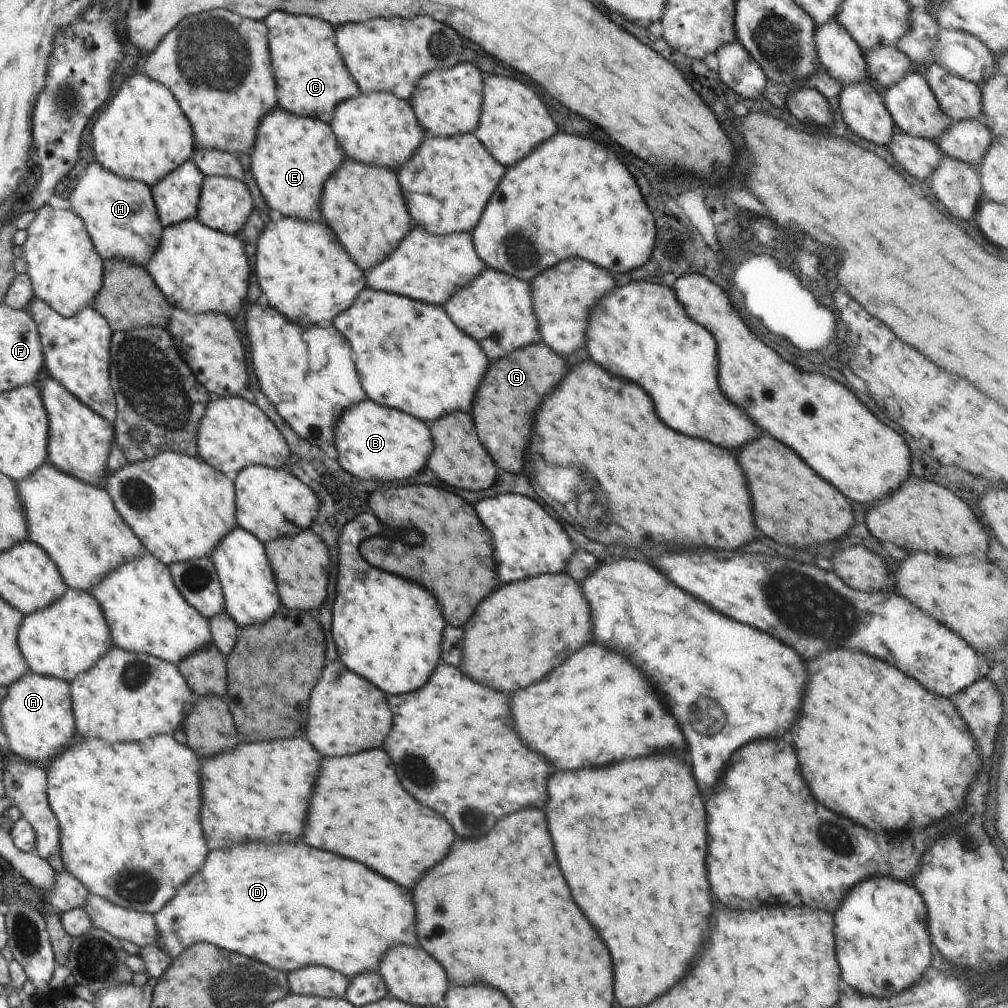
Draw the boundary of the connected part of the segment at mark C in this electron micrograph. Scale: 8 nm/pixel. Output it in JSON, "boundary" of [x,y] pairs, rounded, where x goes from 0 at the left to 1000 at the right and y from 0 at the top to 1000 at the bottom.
{"boundary":[[[273,11],[262,18],[262,24],[267,30],[267,52],[277,106],[326,123],[337,101],[358,93],[335,53],[331,28],[325,22],[312,16]]]}

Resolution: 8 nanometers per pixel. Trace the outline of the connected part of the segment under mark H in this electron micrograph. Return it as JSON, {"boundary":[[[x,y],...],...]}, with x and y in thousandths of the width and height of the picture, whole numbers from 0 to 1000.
{"boundary":[[[94,160],[84,167],[67,198],[70,210],[81,216],[99,255],[104,259],[125,258],[129,262],[145,265],[151,250],[157,246],[155,242],[159,240],[162,226],[145,183],[115,175]]]}

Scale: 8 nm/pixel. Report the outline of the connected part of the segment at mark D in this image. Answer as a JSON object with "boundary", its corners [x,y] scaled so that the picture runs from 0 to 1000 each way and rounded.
{"boundary":[[[244,835],[244,837],[232,839],[232,843],[228,843],[228,841],[224,841],[224,843],[222,841],[220,843],[208,843],[200,863],[196,867],[190,867],[190,871],[183,879],[179,879],[175,883],[175,889],[159,905],[153,907],[156,925],[154,938],[170,952],[179,948],[179,944],[182,944],[190,937],[206,936],[215,940],[226,942],[226,944],[236,944],[236,946],[242,946],[246,950],[254,950],[254,952],[262,954],[265,958],[282,962],[284,965],[313,956],[329,960],[329,962],[341,966],[344,970],[348,970],[359,965],[375,965],[374,962],[378,952],[391,939],[415,939],[413,912],[414,907],[408,885],[404,881],[395,879],[393,876],[385,873],[383,870],[377,869],[373,864],[369,865],[369,862],[362,860],[361,857],[355,854],[343,853],[343,851],[333,849],[329,845],[313,843],[313,841],[310,841],[306,837],[300,837],[300,835],[294,835],[294,837],[286,837],[286,835],[278,835],[278,837]]]}

